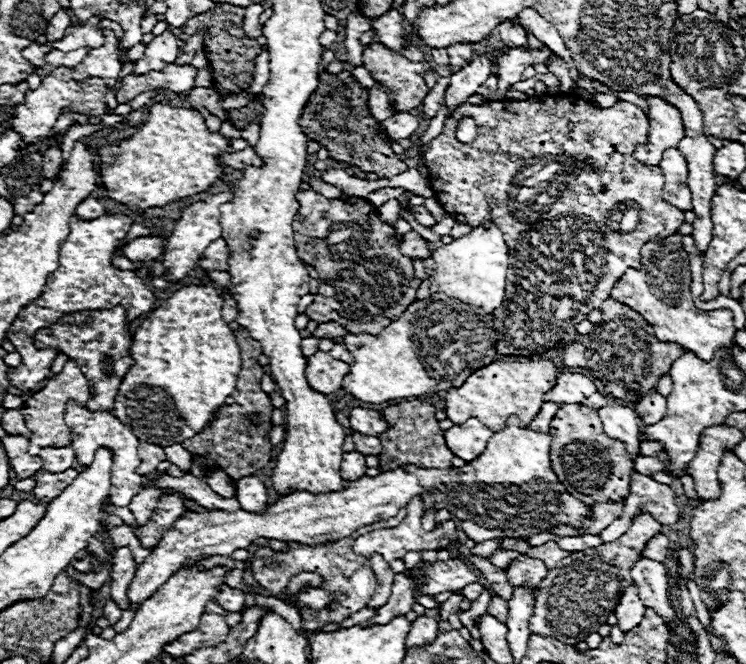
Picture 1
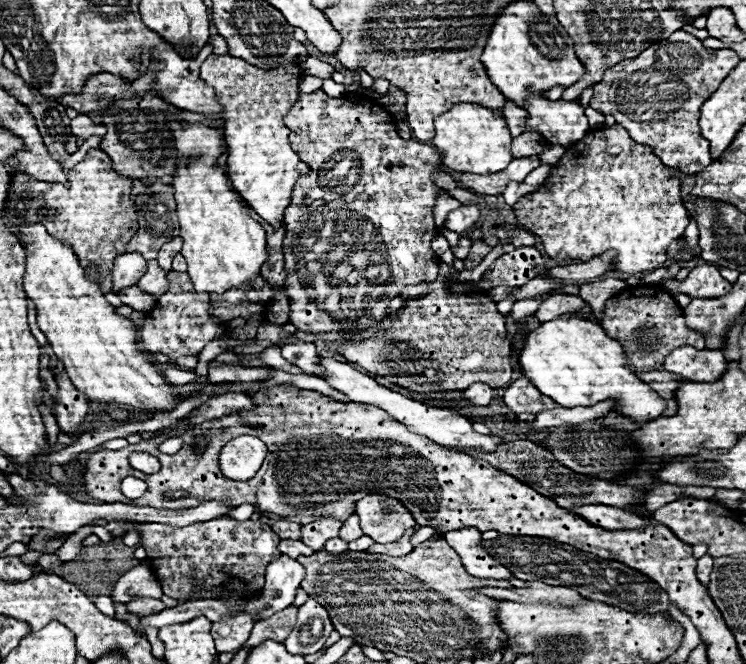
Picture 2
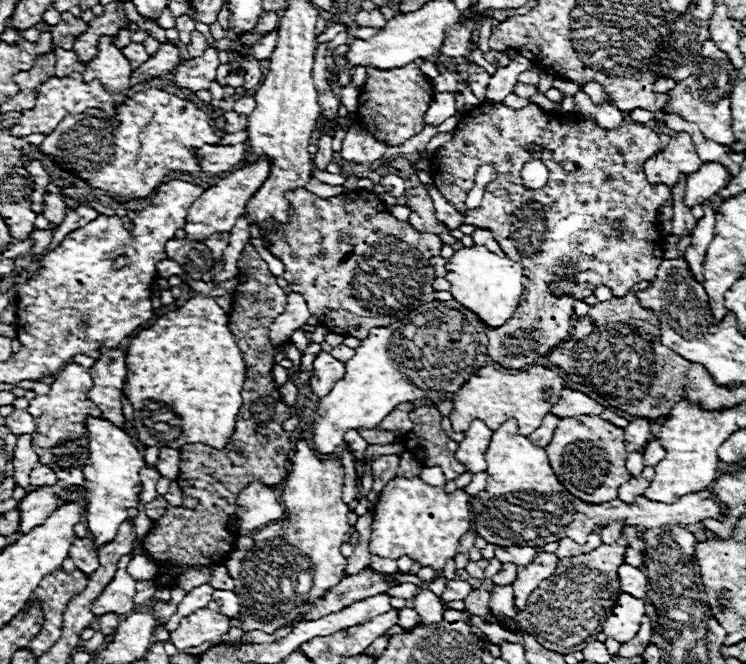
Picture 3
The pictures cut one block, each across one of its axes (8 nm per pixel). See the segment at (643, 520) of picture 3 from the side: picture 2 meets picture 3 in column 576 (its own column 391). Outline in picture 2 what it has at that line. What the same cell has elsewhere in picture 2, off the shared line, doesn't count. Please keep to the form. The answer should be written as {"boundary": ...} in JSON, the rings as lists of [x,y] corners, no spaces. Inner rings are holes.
{"boundary":[[[368,494],[356,502],[356,514],[366,536],[380,544],[396,542],[406,528],[416,526],[414,518],[404,510],[400,502],[380,494]]]}

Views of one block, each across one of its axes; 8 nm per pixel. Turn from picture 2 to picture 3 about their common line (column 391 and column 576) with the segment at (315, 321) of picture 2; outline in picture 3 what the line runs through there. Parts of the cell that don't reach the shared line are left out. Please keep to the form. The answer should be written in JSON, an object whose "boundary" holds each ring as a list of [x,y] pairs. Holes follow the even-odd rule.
{"boundary":[[[484,102],[468,110],[460,118],[458,126],[460,128],[454,130],[454,138],[438,148],[438,152],[432,156],[430,176],[446,202],[464,212],[464,224],[490,230],[504,254],[510,258],[520,256],[518,262],[524,266],[524,276],[542,286],[542,294],[532,294],[528,298],[528,308],[516,308],[512,320],[488,332],[490,358],[504,368],[524,368],[534,364],[538,356],[546,356],[570,334],[570,312],[576,294],[592,294],[598,286],[607,286],[614,297],[622,298],[634,284],[652,280],[656,276],[666,244],[658,224],[658,210],[672,196],[668,186],[650,184],[646,180],[642,164],[648,156],[662,148],[660,138],[652,128],[634,124],[632,120],[622,120],[618,128],[606,130],[586,116],[575,113],[554,115],[544,112],[536,104],[514,110],[504,104]],[[528,142],[540,144],[544,152],[526,152],[522,144]],[[530,160],[542,160],[550,172],[546,186],[540,190],[528,190],[522,184],[520,170]],[[484,164],[490,164],[496,170],[496,178],[484,188],[482,206],[468,210],[464,208],[466,194],[474,188],[476,170]]]}

